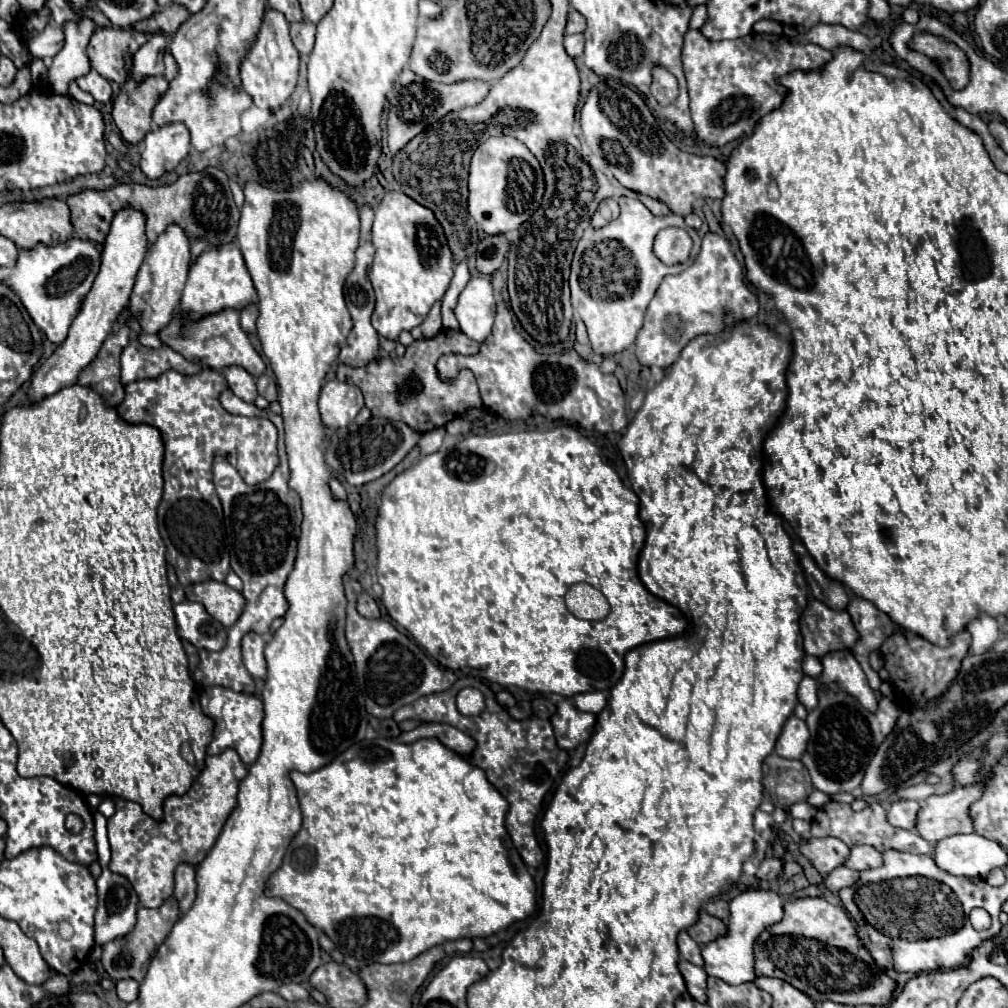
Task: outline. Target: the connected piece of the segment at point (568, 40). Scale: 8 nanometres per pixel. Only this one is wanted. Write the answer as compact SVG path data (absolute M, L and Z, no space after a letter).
M579 33L579 35L567 35L565 37L565 51L571 55L571 57L579 57L583 55L583 47L585 47L585 37Z

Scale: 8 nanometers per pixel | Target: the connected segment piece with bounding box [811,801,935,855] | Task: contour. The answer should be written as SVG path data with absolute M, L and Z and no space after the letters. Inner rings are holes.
M831 801L825 807L817 809L817 813L811 821L811 837L837 837L843 843L847 843L849 847L871 845L881 853L889 851L889 849L897 849L897 851L907 851L907 853L917 853L917 855L933 855L933 851L935 851L935 845L925 841L919 833L905 831L905 829L891 825L887 821L887 811L879 803L867 805L863 811L855 813L849 805Z

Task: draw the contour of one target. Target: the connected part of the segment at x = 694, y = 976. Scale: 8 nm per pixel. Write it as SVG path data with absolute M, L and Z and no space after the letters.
M681 961L679 971L681 971L681 975L683 975L685 983L687 983L689 995L695 1001L705 1003L707 1001L707 973L701 967L697 967L697 965L689 963L689 961Z

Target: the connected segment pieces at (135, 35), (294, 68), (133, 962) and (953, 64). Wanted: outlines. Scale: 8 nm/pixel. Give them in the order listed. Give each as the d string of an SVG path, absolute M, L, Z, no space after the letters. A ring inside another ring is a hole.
M97 27L87 47L91 69L111 83L125 83L125 57L133 55L145 41L147 35L133 29Z
M267 9L261 31L257 33L257 41L253 43L253 47L249 49L247 57L241 63L243 89L253 97L257 107L277 111L291 97L297 83L297 71L299 71L299 55L289 37L289 23L279 11Z
M167 899L167 901L165 901L161 907L157 907L157 909L145 909L145 907L141 907L141 909L137 911L137 925L135 925L135 929L133 929L129 935L125 935L125 937L121 937L121 939L117 939L117 941L111 941L111 943L107 943L107 945L103 947L101 963L103 963L103 969L109 973L109 977L111 977L113 981L135 979L137 983L141 983L143 977L145 977L145 973L147 973L147 967L149 967L151 957L155 955L157 947L165 941L165 937L169 935L173 923L179 919L179 915L181 915L179 905L177 905L177 901L173 901L173 899Z
M915 33L909 41L909 47L929 59L933 59L943 75L949 79L949 85L953 89L963 89L969 83L969 61L963 49L959 49L955 43L931 35L931 33Z

